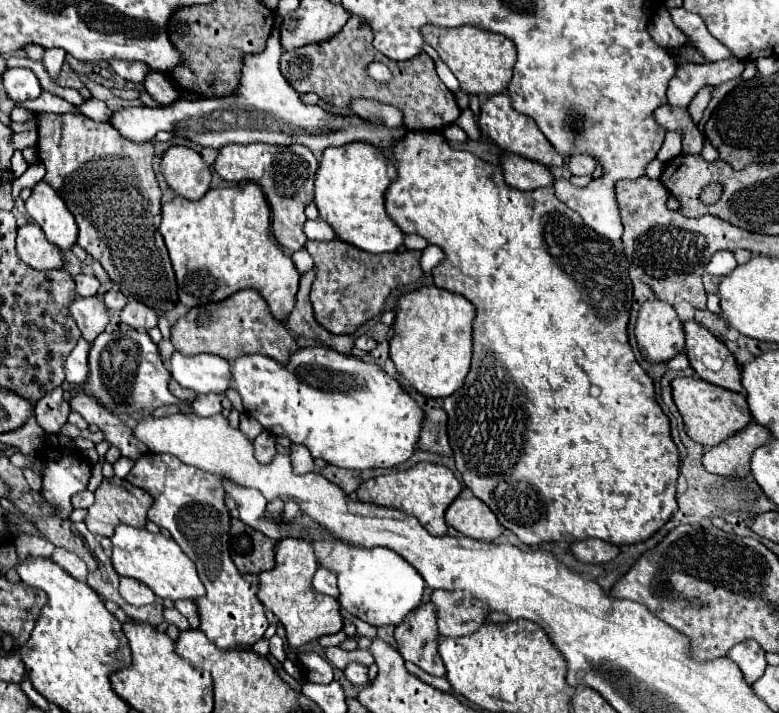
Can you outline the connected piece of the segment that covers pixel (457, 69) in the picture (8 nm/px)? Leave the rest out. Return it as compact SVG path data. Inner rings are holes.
M472 25L464 27L424 27L424 39L438 51L440 59L450 67L450 71L460 81L460 87L470 95L496 95L504 93L510 79L512 69L516 63L516 49L510 39L506 39L500 33L488 33L482 29L476 29Z

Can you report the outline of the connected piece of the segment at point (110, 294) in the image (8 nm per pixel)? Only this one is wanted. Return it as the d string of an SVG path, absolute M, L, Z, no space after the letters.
M112 289L105 293L104 303L108 305L108 309L124 309L128 299L119 289Z

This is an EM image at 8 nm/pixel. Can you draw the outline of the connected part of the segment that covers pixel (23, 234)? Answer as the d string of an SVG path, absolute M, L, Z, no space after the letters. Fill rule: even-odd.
M28 223L18 229L16 251L18 257L36 271L62 269L66 265L64 253L46 239L44 231L36 223Z

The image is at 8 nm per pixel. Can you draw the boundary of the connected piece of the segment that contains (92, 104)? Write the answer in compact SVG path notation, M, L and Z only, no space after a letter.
M93 97L76 108L95 121L109 121L113 114L103 101Z

